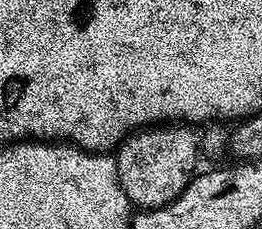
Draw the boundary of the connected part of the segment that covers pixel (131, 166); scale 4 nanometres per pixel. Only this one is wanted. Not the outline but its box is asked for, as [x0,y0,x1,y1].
[114,126,201,206]

